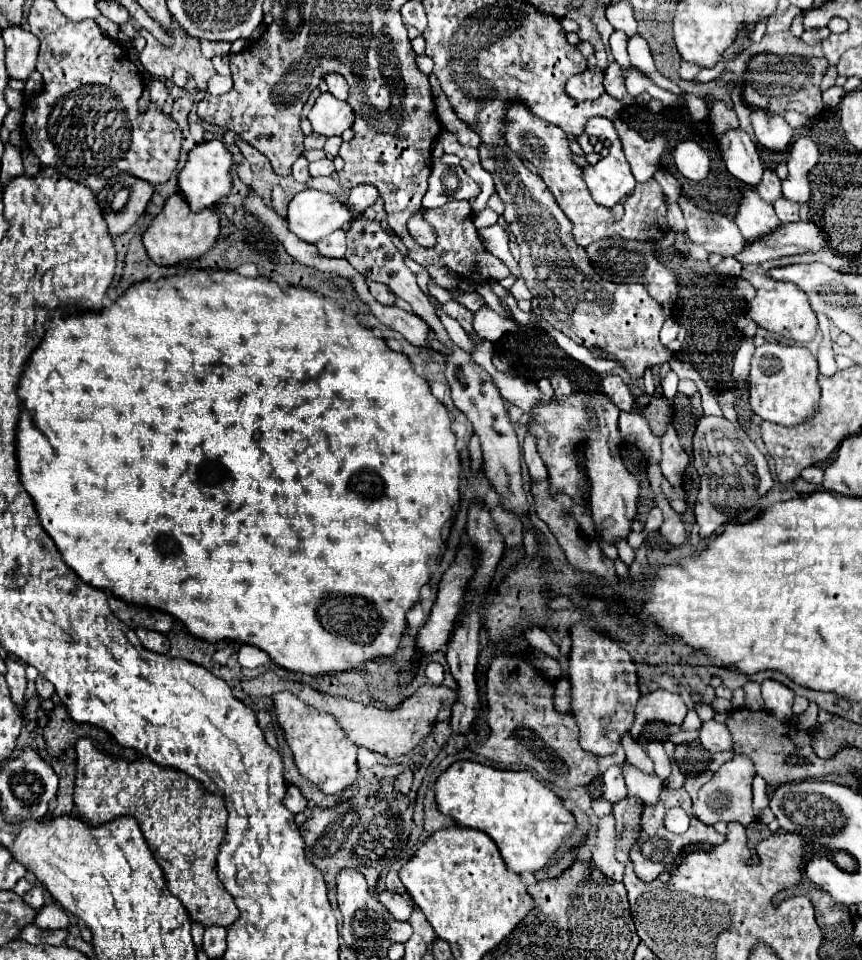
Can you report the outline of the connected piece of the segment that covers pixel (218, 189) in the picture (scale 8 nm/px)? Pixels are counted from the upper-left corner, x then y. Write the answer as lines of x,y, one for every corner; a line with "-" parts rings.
211,140
211,142
197,144
189,152
187,164
179,172
179,190
185,194
185,200
187,200
187,204
189,204
189,208
193,212
211,208
211,206
217,204
219,198
223,198
223,196
229,194
229,190
233,188
233,178
231,178
233,164
235,164
233,162
233,154
219,140

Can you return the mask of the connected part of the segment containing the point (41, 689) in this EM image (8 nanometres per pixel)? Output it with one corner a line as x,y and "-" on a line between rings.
37,676
37,680
35,680
35,684
37,684
37,696
41,696
41,698
51,698
51,694
53,694
53,684
45,678
45,676

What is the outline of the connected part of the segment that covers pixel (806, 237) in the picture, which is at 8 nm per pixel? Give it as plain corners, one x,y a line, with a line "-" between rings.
801,220
793,224
783,224
773,238
765,238
765,242
753,242
745,246
741,254
735,258
739,262
759,264
765,260
775,260
783,256
795,256
805,252
821,252
827,248
827,234
813,224
811,220

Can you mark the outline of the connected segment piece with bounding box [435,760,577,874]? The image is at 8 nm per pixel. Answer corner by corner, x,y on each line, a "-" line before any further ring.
455,762
435,784
437,806
457,824
489,834
509,866
509,870
543,872
559,846
577,828
575,816
563,806
561,798
533,778
529,770
497,770
479,762

